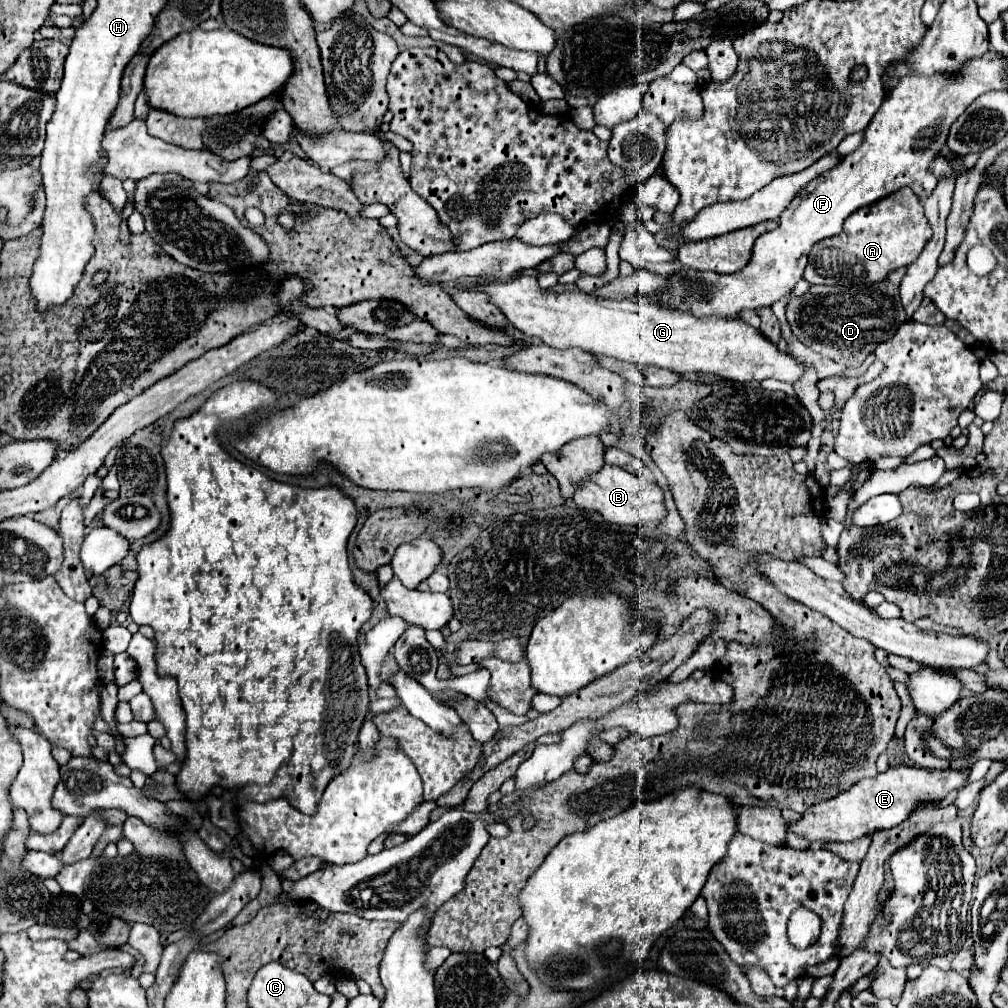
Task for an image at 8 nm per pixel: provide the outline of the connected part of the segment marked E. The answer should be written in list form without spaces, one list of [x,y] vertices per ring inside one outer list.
[[[896,765],[896,767],[890,767],[886,773],[878,773],[872,779],[858,781],[856,785],[852,785],[848,791],[840,793],[834,799],[810,805],[796,823],[786,825],[786,831],[810,843],[854,841],[856,837],[900,825],[920,803],[944,799],[952,789],[962,787],[966,777],[968,777],[968,771],[966,773],[956,771],[956,769],[930,771],[930,769],[920,769],[920,767]]]

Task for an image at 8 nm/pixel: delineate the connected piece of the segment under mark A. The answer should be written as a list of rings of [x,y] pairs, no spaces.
[[[900,189],[900,191],[892,193],[890,197],[884,197],[876,203],[866,205],[866,207],[858,209],[856,213],[852,213],[852,217],[848,217],[848,221],[844,223],[844,229],[840,235],[830,237],[828,241],[816,243],[808,255],[804,279],[810,285],[816,285],[816,283],[818,285],[854,285],[854,283],[884,281],[890,271],[916,261],[916,257],[920,257],[920,253],[922,253],[924,245],[930,241],[930,237],[932,237],[932,229],[924,217],[924,207],[922,207],[920,199],[916,197],[916,193],[912,193],[912,189]]]

